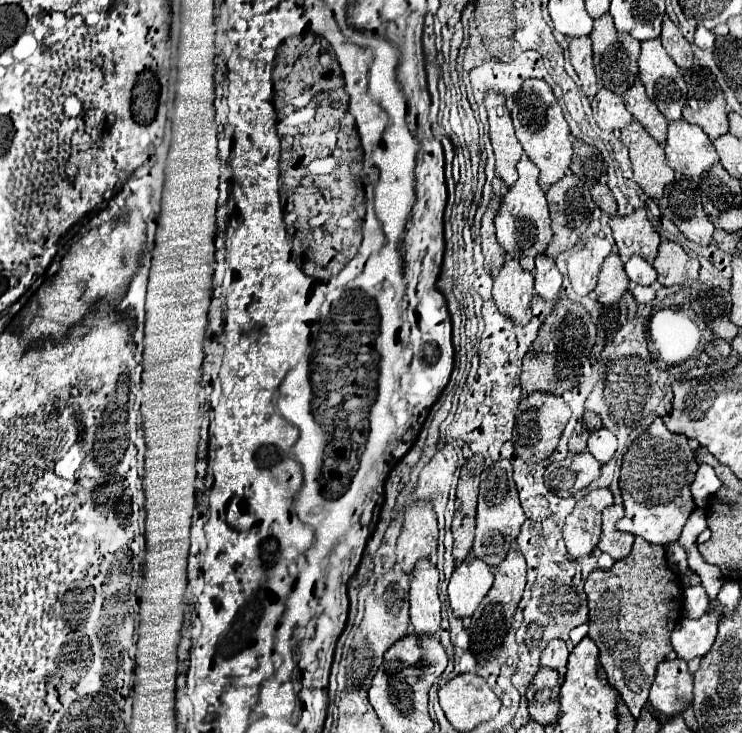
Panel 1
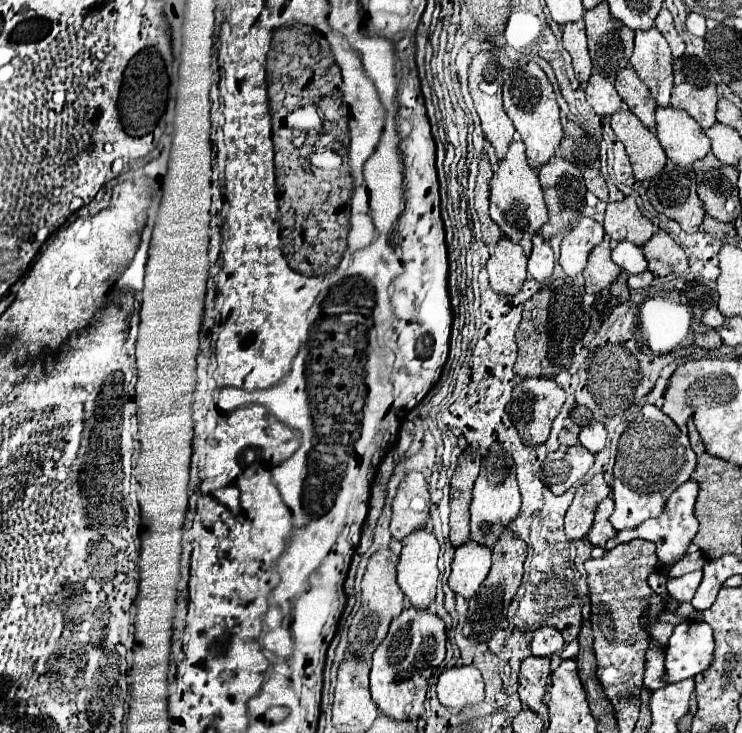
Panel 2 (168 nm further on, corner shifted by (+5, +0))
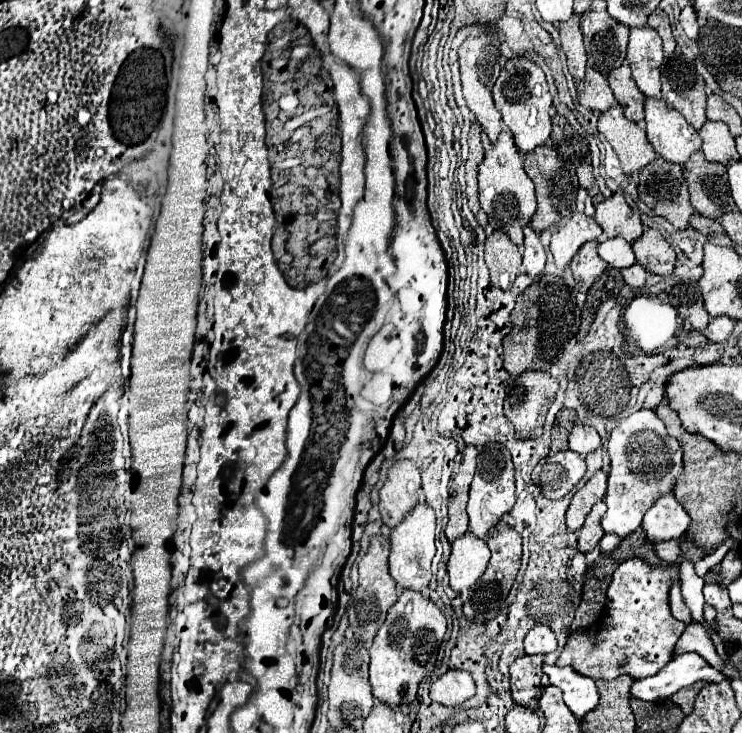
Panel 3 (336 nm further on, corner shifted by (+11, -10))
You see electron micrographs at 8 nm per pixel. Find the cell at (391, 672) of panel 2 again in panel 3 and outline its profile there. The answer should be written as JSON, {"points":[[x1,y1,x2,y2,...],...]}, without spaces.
{"points":[[402,591,398,601,390,607,384,625,376,631,374,643,370,647,370,685,372,695,378,701,384,701,388,705,410,705,416,699,418,683,428,675,428,671,434,671,436,659,438,659,438,647,442,643,442,637,446,633,446,617,440,611,440,607,416,591]]}

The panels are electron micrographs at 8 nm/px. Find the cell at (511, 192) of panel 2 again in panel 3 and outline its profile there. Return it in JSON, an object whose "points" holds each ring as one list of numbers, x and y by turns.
{"points":[[502,131,486,151,484,161,478,167,478,193,480,193,480,207,488,213,490,225,494,229,502,229,510,235,516,245,522,245,522,227,530,223,536,211,536,197,534,197,534,183,526,175,522,167,522,157,516,151,516,143,510,131]]}

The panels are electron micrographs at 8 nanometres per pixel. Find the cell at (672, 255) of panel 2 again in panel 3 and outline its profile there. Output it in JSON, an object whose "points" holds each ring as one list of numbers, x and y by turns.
{"points":[[654,227,646,229,636,243,632,243,638,263,656,275,670,275,674,271,676,253,670,243,662,237,662,233]]}

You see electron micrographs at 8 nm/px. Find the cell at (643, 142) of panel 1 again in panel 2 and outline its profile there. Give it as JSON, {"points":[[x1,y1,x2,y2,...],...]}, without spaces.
{"points":[[626,105,612,115,610,127,626,147,636,181,650,181,662,173,666,155,660,149,660,141,656,139,654,131,646,129,642,121,630,113]]}

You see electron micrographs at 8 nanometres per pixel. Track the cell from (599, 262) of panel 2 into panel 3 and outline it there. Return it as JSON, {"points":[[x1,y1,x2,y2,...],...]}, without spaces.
{"points":[[598,241,584,243,584,247,580,247,580,251,574,255,570,269,574,273,576,283,580,285,580,291,588,291,592,287,592,283,606,269,606,263,598,255]]}

